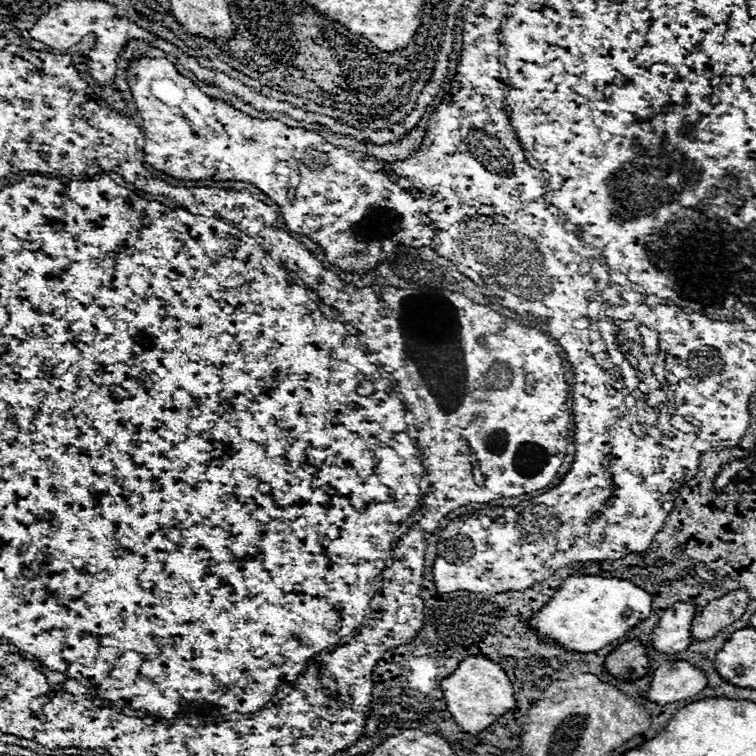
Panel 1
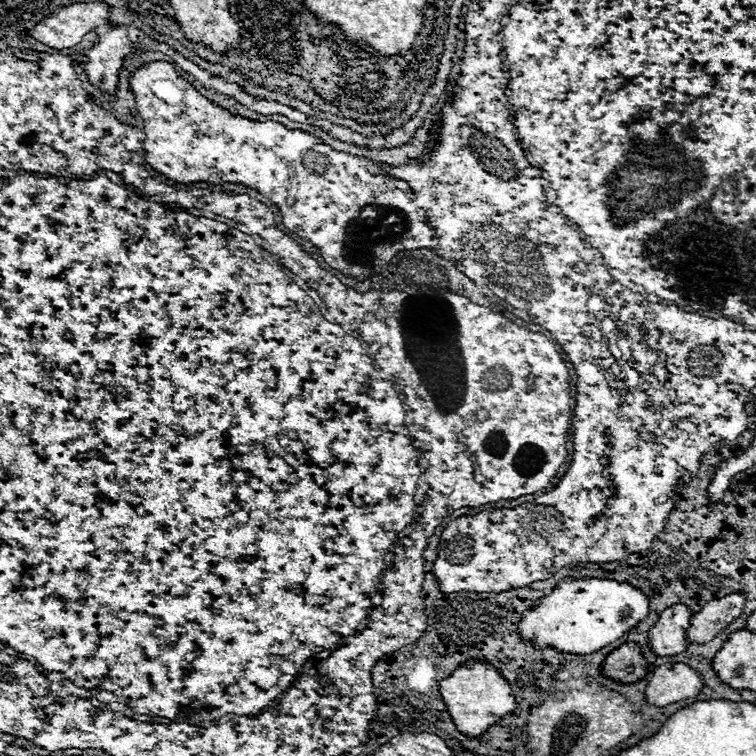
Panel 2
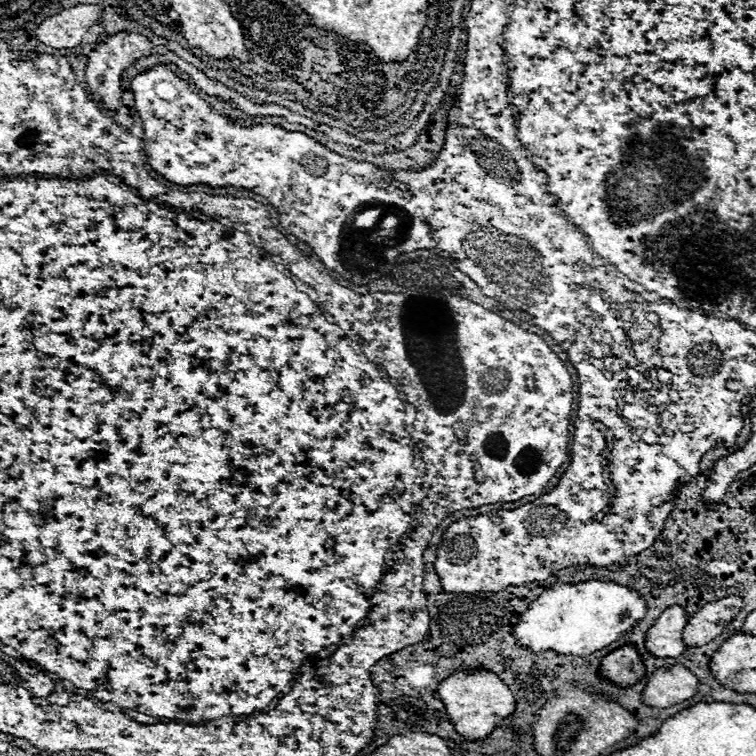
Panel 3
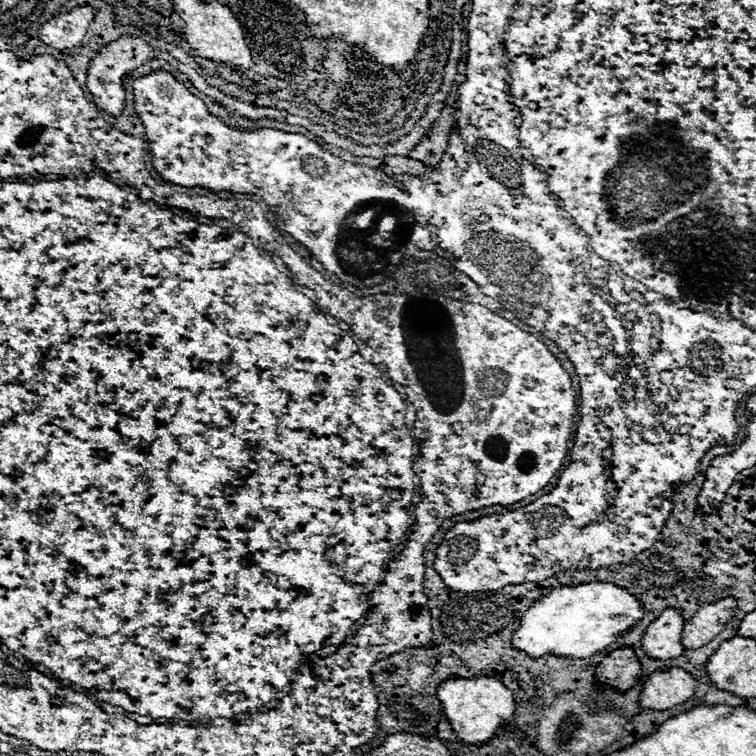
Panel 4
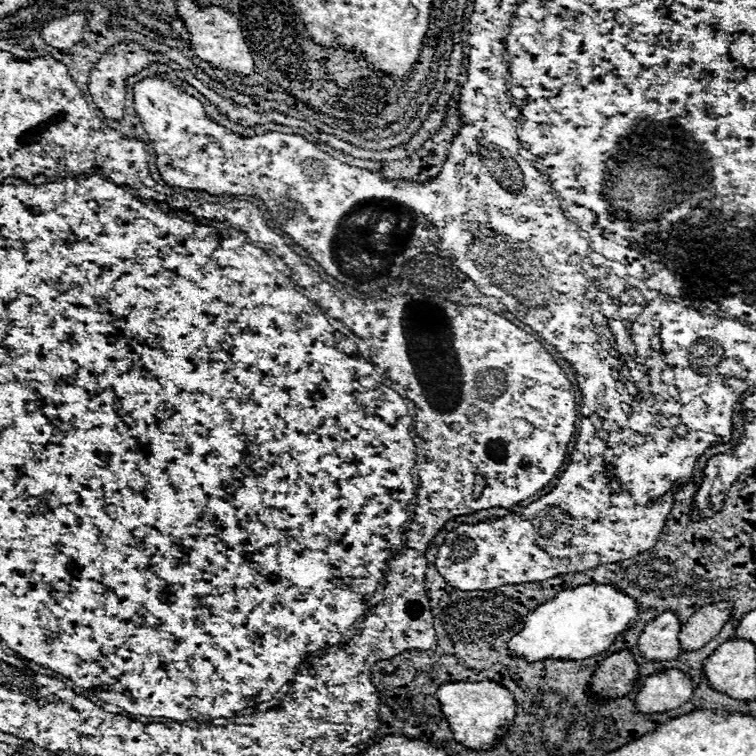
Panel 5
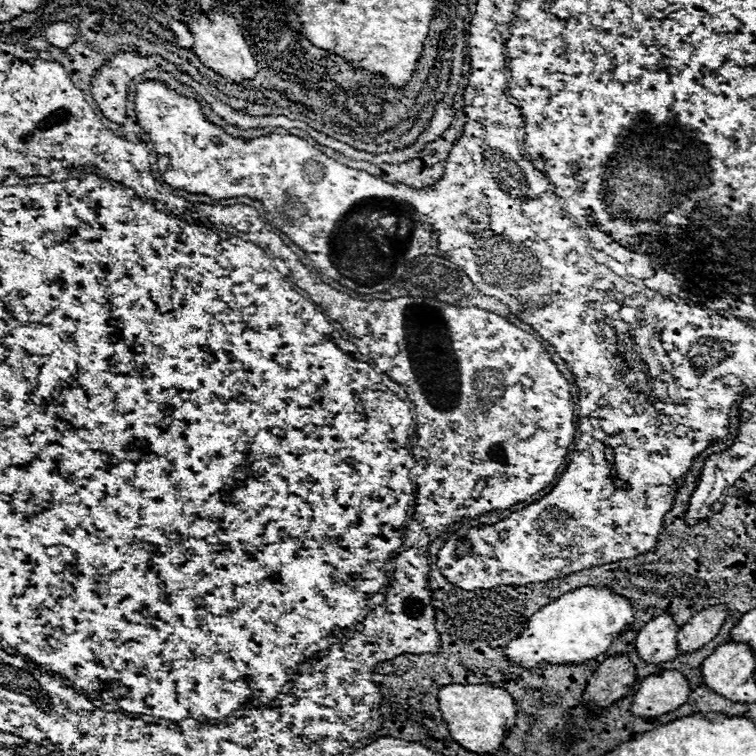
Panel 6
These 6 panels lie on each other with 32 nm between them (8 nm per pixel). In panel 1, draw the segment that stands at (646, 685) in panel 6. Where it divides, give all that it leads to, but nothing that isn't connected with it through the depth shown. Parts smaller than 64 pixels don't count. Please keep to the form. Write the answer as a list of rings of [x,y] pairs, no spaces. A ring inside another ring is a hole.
[[[686,660],[664,662],[654,670],[646,696],[650,698],[650,702],[670,704],[696,696],[706,688],[706,682],[706,672]]]

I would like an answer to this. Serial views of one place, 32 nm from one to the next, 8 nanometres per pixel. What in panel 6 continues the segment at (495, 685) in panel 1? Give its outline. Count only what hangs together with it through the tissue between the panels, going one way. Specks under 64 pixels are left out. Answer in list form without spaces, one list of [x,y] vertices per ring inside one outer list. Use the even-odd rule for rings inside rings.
[[[448,684],[438,690],[438,702],[452,740],[456,740],[462,748],[478,754],[498,750],[504,742],[506,730],[514,724],[516,718],[514,698],[506,690],[492,684]]]

